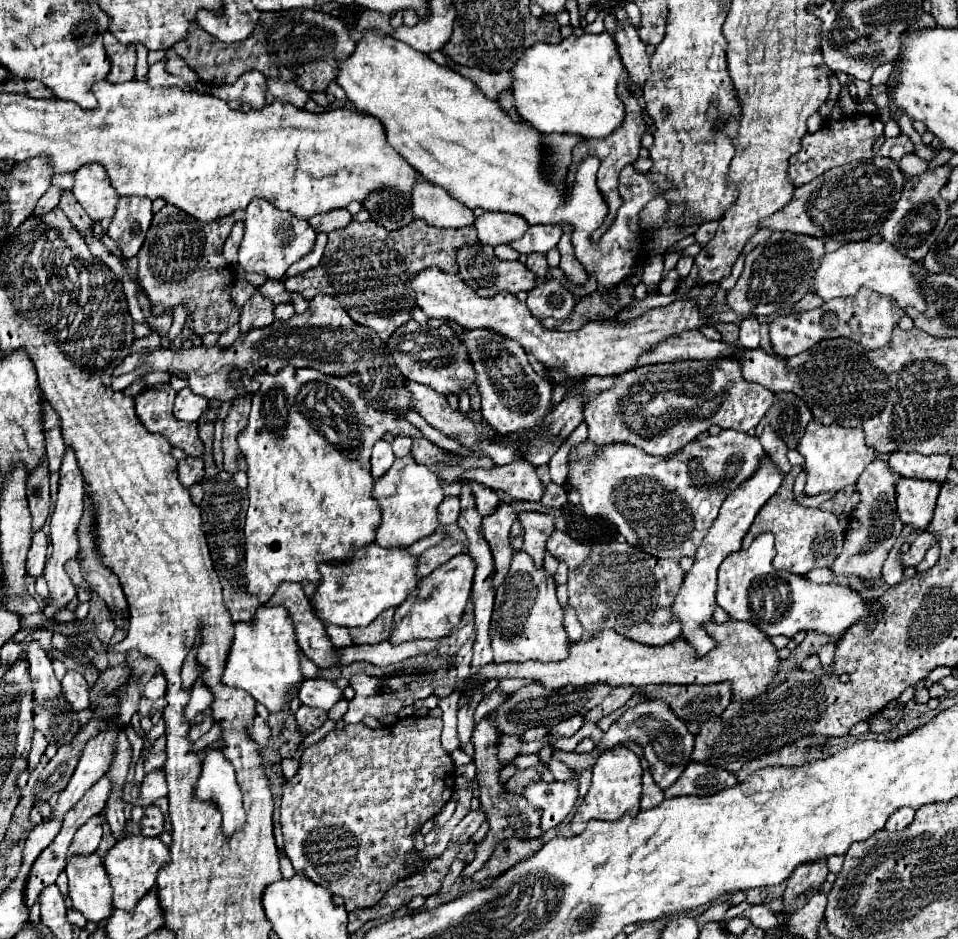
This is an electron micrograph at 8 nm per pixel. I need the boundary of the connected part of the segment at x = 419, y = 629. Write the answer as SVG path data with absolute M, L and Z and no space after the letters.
M458 554L446 564L438 566L432 574L424 576L418 582L416 594L408 596L394 614L392 622L392 632L390 632L390 642L402 644L408 640L416 638L442 638L448 636L450 630L460 622L460 616L464 614L464 606L470 598L470 588L472 588L472 578L474 578L476 564L468 554Z

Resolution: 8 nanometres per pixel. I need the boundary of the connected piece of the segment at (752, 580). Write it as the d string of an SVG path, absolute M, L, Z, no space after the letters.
M764 532L754 538L748 550L738 550L724 558L718 568L718 606L724 608L730 618L746 620L754 624L766 636L794 638L798 632L826 634L830 638L842 636L850 626L864 622L866 628L874 628L884 614L884 608L874 612L876 600L864 600L862 594L848 584L814 584L806 576L772 568L774 534Z

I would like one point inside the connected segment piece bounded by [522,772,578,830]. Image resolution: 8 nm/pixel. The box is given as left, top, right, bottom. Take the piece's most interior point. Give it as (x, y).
(556, 801)

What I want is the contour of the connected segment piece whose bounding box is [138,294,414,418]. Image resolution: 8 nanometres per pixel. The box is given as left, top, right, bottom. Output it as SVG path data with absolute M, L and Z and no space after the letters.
M318 294L310 300L310 306L302 314L294 314L288 320L276 320L266 328L250 330L242 338L238 338L232 346L220 348L204 348L204 346L190 346L180 350L170 348L156 348L148 350L144 360L138 362L138 368L150 368L152 372L168 372L170 376L182 376L188 382L188 388L204 396L208 400L230 400L234 398L234 390L226 386L226 374L234 366L242 366L242 384L246 394L252 394L254 388L258 388L256 382L250 382L252 374L256 370L276 372L284 366L294 368L314 368L318 372L326 372L330 376L340 376L352 382L362 398L374 406L380 412L394 412L394 416L404 418L406 412L412 408L412 396L406 394L406 378L402 372L398 372L388 346L378 338L378 334L372 328L356 324L348 312L334 302L328 294Z

